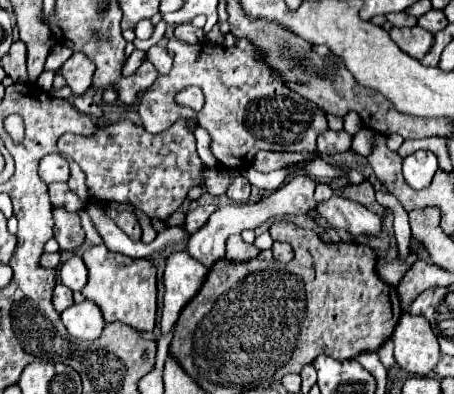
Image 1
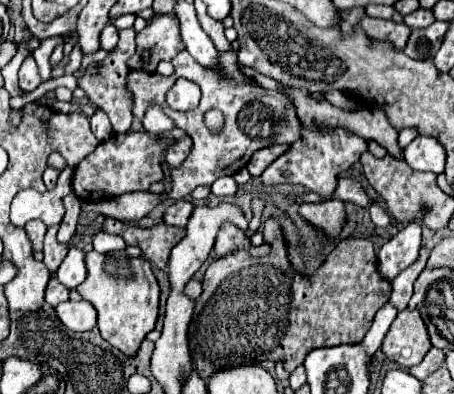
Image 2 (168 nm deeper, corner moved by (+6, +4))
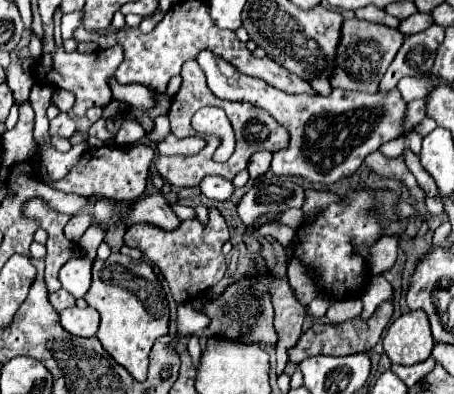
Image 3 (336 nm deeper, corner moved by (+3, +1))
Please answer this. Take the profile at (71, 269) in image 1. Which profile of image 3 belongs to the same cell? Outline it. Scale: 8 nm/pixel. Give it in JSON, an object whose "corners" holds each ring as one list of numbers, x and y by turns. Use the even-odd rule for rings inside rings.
{"corners":[[87,257,67,261,59,271,59,281,73,297,83,297,91,285,91,261]]}

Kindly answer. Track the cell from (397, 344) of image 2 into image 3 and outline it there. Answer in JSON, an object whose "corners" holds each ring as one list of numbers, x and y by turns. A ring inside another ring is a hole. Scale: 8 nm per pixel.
{"corners":[[409,311,395,319,383,337,383,349,391,363,415,365,431,355,435,341,423,311]]}

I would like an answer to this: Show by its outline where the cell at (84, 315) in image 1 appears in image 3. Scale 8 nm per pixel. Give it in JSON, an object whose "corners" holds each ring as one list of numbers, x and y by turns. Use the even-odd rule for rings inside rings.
{"corners":[[71,307,71,309,63,309,59,313,59,317,61,317,61,327,65,331,69,331,71,335,93,337,97,333,97,327,99,327,99,311,97,309]]}

